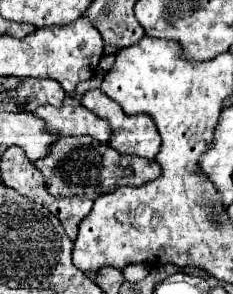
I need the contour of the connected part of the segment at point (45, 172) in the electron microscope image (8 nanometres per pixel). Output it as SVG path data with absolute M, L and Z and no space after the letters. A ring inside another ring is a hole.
M60 137L52 143L46 157L34 161L34 167L42 173L46 191L54 197L80 197L98 199L112 193L120 185L144 185L160 175L160 165L154 159L138 155L116 153L108 143L100 143L92 137Z

